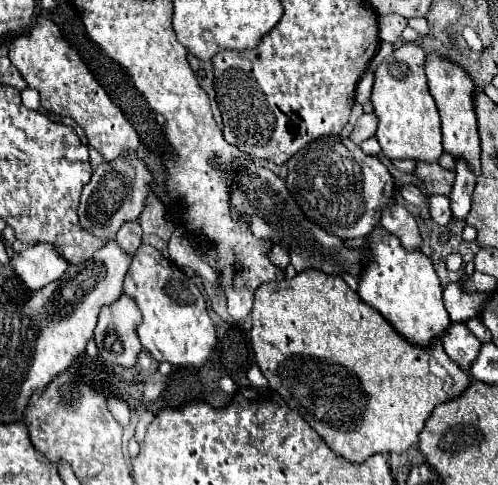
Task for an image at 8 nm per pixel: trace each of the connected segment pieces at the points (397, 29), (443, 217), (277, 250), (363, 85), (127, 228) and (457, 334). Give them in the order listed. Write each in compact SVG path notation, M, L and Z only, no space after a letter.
M384 15L378 17L378 31L380 31L380 39L388 41L388 43L396 43L400 33L406 27L406 19L400 15Z
M446 195L430 197L430 215L438 225L448 225L452 221L450 197L446 197Z
M274 245L272 247L272 253L270 253L270 261L276 265L276 267L286 267L290 263L290 253L286 247L282 245Z
M366 71L362 81L358 83L358 89L356 89L356 101L358 103L366 103L370 99L370 91L372 91L372 83L374 83L374 73L372 71Z
M126 223L126 225L122 225L122 229L116 235L116 243L120 245L120 249L126 255L134 257L138 247L140 247L140 243L142 243L142 229L140 229L140 225L138 223Z
M450 323L450 327L442 333L442 345L446 353L464 369L470 369L470 363L478 357L478 351L482 343L478 343L478 337L464 325L464 323Z

